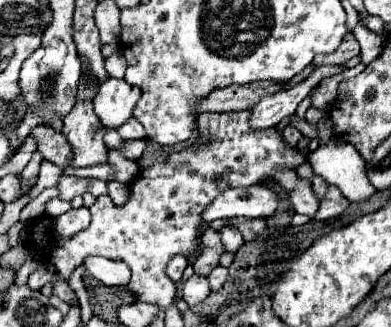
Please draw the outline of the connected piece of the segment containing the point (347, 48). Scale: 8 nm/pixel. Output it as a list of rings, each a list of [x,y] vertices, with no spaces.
[[[347,32],[343,36],[341,46],[331,52],[331,54],[317,54],[317,58],[313,60],[313,66],[323,66],[323,64],[345,64],[349,62],[353,56],[359,54],[359,42],[355,40],[355,36],[351,32]]]

